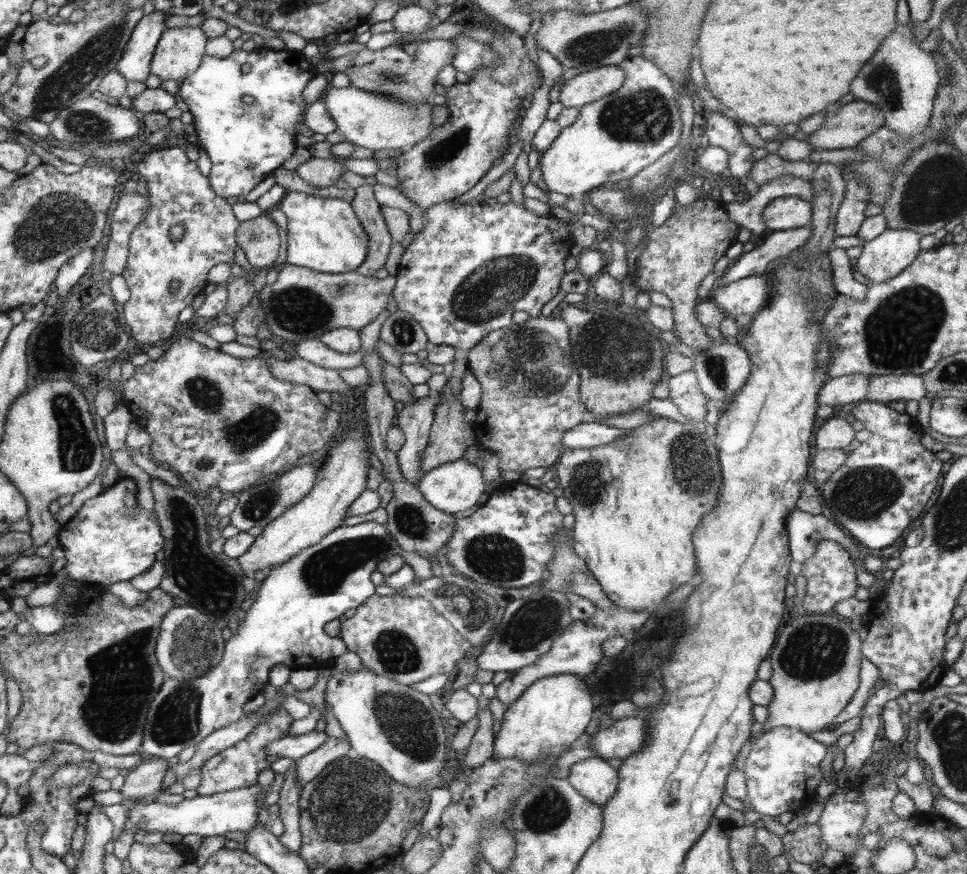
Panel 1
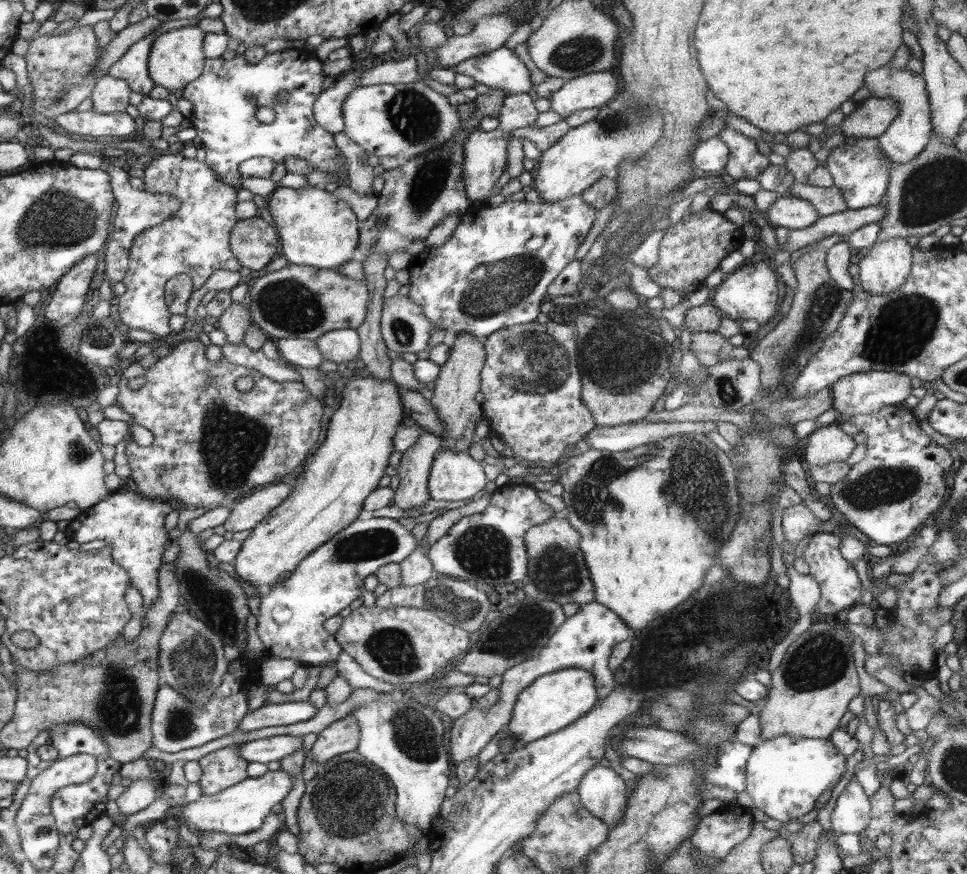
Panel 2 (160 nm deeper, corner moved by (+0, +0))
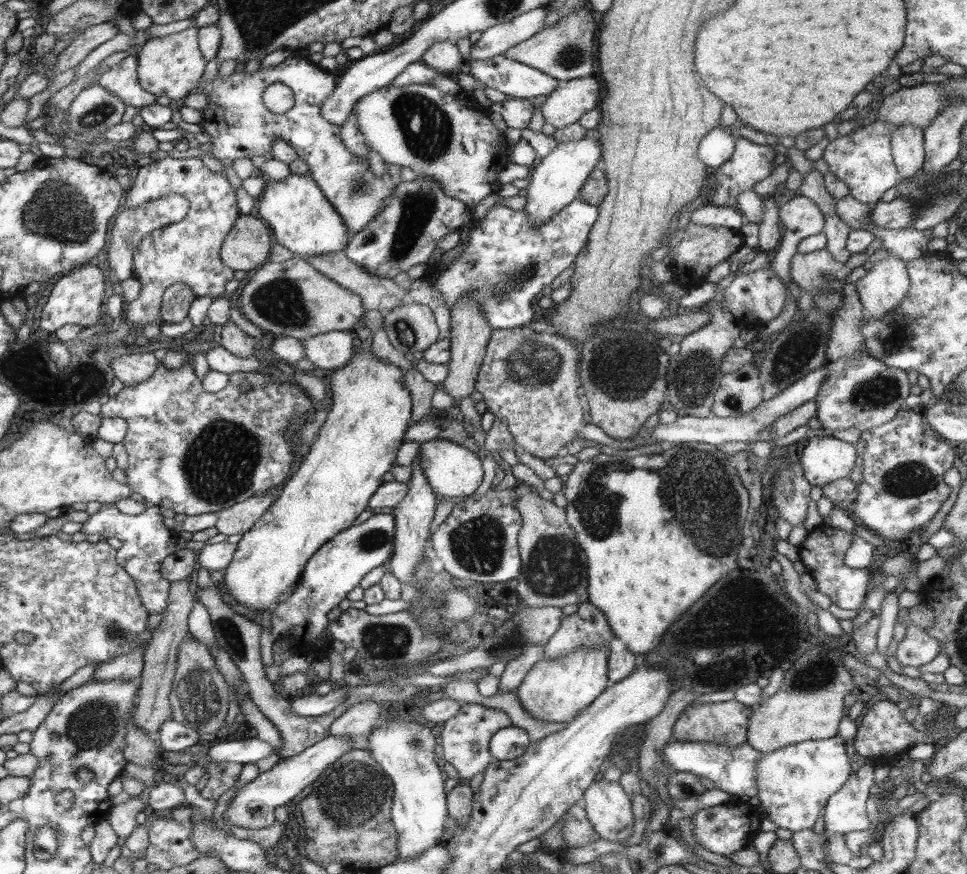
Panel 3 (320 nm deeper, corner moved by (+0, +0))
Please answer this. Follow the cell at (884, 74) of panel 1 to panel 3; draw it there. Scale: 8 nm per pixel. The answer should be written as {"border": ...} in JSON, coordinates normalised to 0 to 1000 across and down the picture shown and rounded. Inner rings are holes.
{"border":[[[930,144],[922,151],[921,168],[923,184],[932,206],[943,204],[954,195],[957,169],[953,146]]]}

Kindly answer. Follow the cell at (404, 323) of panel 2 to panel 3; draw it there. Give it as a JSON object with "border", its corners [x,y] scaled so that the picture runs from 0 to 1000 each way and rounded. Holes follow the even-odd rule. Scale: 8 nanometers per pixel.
{"border":[[[426,344],[403,354],[396,370],[405,396],[418,405],[445,398],[455,380],[447,354]]]}

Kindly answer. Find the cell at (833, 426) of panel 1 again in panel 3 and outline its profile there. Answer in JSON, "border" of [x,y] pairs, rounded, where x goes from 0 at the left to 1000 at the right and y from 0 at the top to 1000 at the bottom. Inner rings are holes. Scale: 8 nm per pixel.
{"border":[[[844,494],[837,498],[836,508],[826,518],[825,529],[838,555],[852,557],[865,549],[879,546],[885,518],[883,509]]]}

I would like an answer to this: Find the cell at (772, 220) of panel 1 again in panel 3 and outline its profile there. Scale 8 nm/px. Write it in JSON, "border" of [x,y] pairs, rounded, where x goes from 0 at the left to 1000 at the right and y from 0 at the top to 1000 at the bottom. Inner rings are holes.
{"border":[[[825,221],[807,237],[805,243],[806,252],[813,259],[813,265],[804,287],[799,289],[797,307],[809,324],[816,328],[826,351],[828,332],[816,312],[818,295],[824,289],[824,281],[828,275],[848,268],[852,263],[853,249],[841,229]]]}

